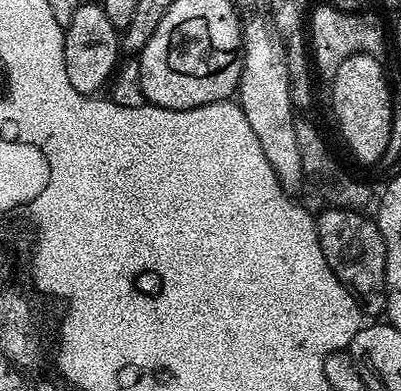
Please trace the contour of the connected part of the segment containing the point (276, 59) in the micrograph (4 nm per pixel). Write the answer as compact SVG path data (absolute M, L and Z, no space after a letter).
M270 16L251 17L242 22L243 27L243 70L237 90L237 103L245 111L245 119L249 119L249 127L253 127L253 135L257 135L257 143L261 143L261 151L265 151L265 159L269 159L269 167L278 175L284 188L294 189L299 181L304 180L301 167L301 151L297 147L297 110L290 101L289 74L286 66L284 41Z

